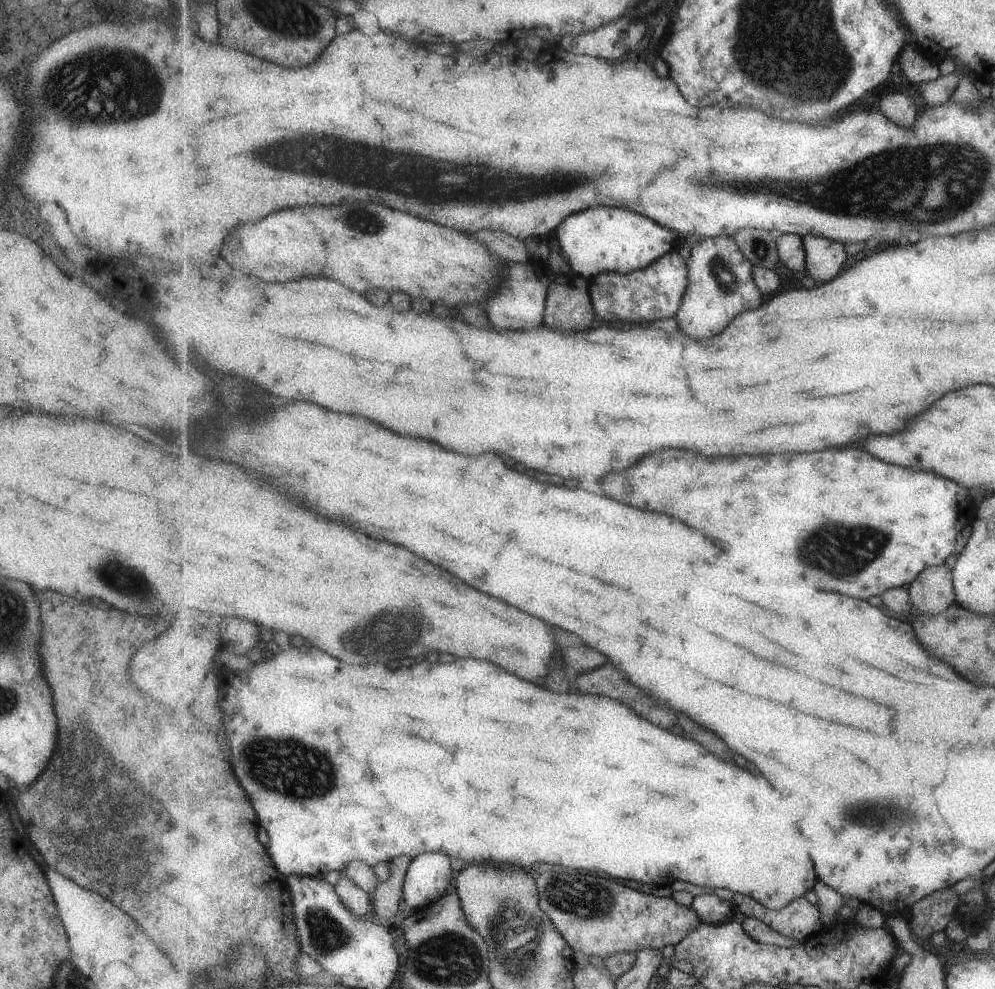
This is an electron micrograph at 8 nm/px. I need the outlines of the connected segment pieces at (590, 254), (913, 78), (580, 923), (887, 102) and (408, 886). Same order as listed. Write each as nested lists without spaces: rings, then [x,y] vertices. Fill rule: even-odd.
[[[598,206],[588,208],[585,212],[579,211],[567,217],[559,225],[557,231],[557,240],[565,256],[569,259],[570,266],[576,276],[581,275],[591,280],[598,274],[604,272],[618,272],[629,274],[635,271],[641,271],[656,263],[662,256],[669,254],[677,249],[677,242],[681,234],[677,231],[661,226],[655,219],[644,214],[637,214],[632,210],[625,210],[621,207]]]
[[[905,46],[898,59],[900,70],[912,84],[919,86],[941,76],[939,64],[925,58],[917,46]]]
[[[547,870],[537,878],[537,886],[543,910],[551,914],[551,920],[571,948],[603,960],[615,953],[638,954],[643,949],[676,946],[703,923],[692,906],[681,906],[672,896],[657,897],[631,890],[613,882],[613,878]],[[595,890],[599,892],[599,900],[595,900]]]
[[[893,86],[888,87],[882,95],[878,110],[883,111],[886,118],[890,118],[895,124],[907,126],[908,129],[916,125],[920,114],[917,102],[903,92],[895,92]]]
[[[433,851],[420,854],[411,861],[411,866],[407,871],[404,882],[404,895],[402,900],[408,905],[407,913],[413,913],[416,910],[433,905],[440,898],[445,896],[453,880],[453,866],[448,854]]]

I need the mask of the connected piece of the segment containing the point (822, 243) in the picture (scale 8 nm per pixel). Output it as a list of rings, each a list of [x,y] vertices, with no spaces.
[[[821,235],[803,237],[806,248],[806,268],[817,282],[827,282],[839,276],[849,258],[845,243]]]

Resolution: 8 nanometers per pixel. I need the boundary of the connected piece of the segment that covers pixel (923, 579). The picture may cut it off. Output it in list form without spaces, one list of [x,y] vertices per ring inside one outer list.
[[[946,564],[927,567],[908,588],[921,613],[936,615],[957,602],[952,570]]]

